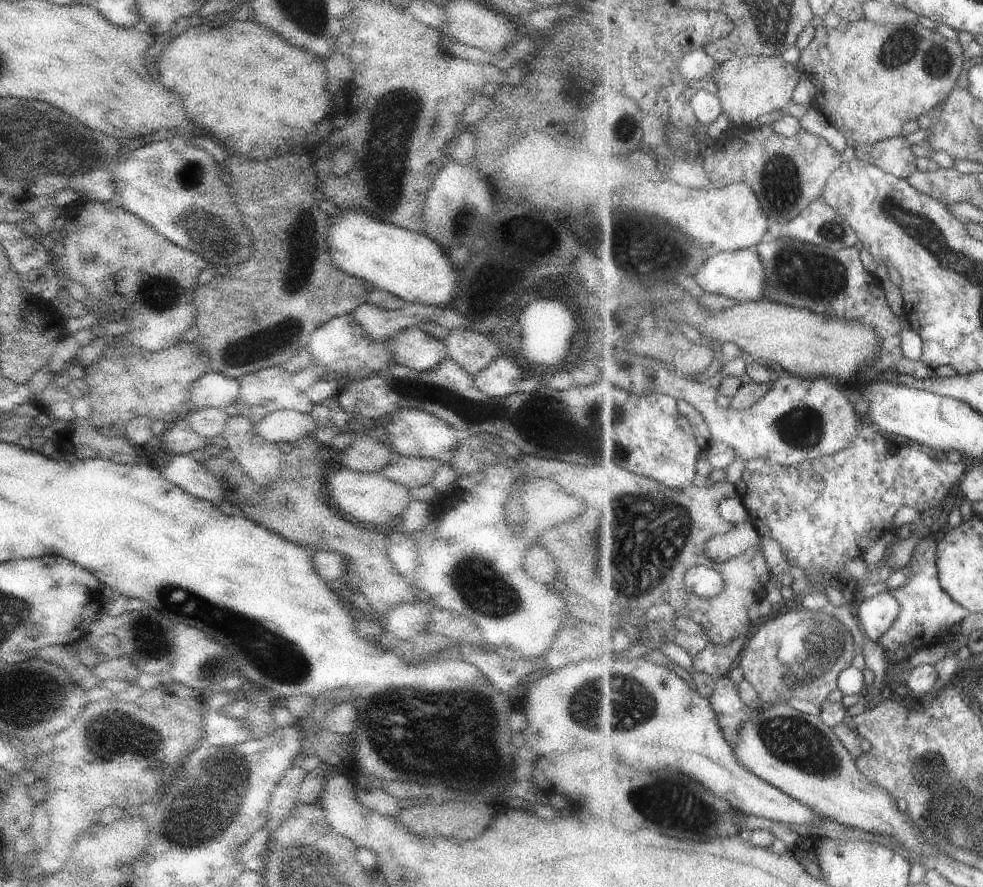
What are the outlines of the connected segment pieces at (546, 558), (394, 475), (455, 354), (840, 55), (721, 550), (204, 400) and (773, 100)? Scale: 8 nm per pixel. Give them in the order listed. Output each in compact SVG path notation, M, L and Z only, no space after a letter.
M540 542L533 544L526 553L524 568L534 580L552 586L558 576L557 564Z
M396 457L381 471L383 475L396 483L412 488L420 488L432 484L436 474L446 463L436 458Z
M468 328L450 330L444 344L447 346L448 357L473 377L478 376L484 368L488 368L489 364L500 357L500 348L492 340Z
M868 18L850 22L849 25L840 24L838 28L828 28L821 25L817 28L816 40L802 51L802 55L798 64L803 65L804 73L810 78L816 87L815 96L812 98L812 106L824 111L832 124L846 134L848 138L848 146L857 149L863 147L864 144L878 144L887 138L897 137L904 133L904 127L908 122L920 118L920 116L928 114L934 108L937 108L944 100L946 100L952 92L959 86L959 80L963 76L964 65L967 63L967 57L964 56L965 46L958 39L948 39L936 29L924 27L920 24L878 24L876 21L868 20Z
M751 519L750 522L738 523L732 532L714 536L708 542L706 554L712 560L727 561L750 548L760 547L760 544L762 544L762 535Z
M209 370L192 386L190 400L192 400L195 410L203 408L221 408L224 410L227 406L235 405L240 401L239 380Z
M746 56L735 58L724 63L714 80L719 88L719 97L724 112L731 119L731 127L742 127L742 124L755 126L765 121L770 113L787 108L793 102L796 90L800 86L799 66L790 64L781 56Z

